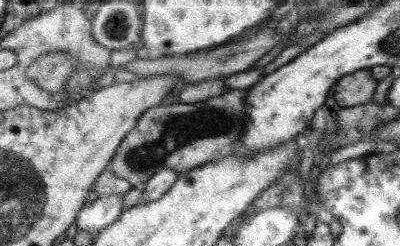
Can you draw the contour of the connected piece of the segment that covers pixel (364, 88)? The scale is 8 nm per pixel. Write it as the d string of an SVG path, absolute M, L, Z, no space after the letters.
M371 69L356 70L339 78L334 86L334 99L341 108L356 107L371 101L378 80L371 74Z

